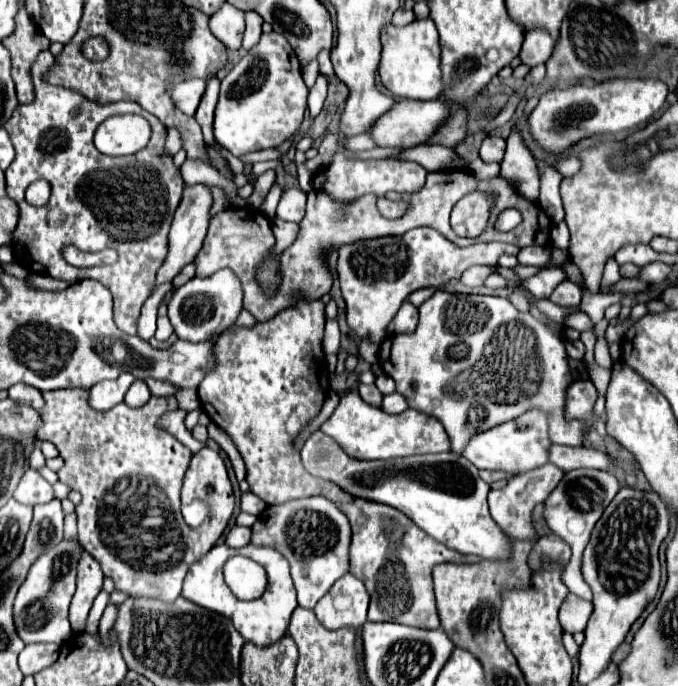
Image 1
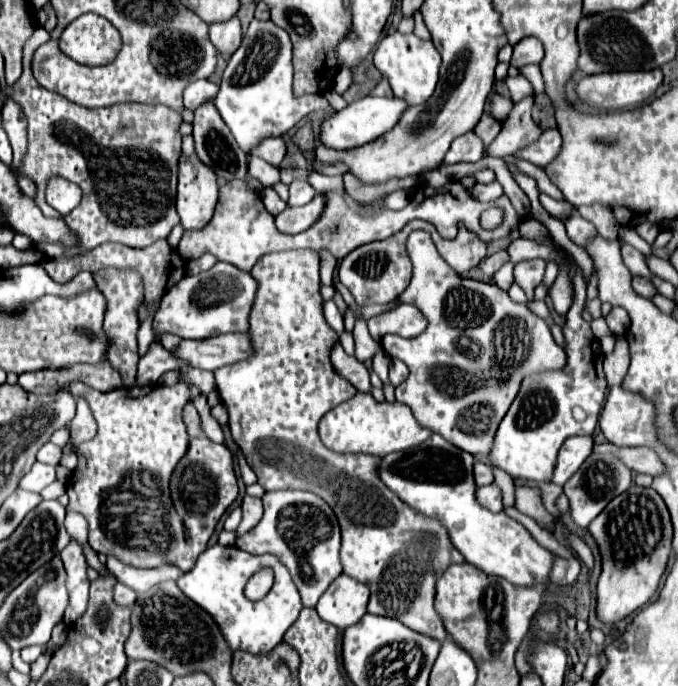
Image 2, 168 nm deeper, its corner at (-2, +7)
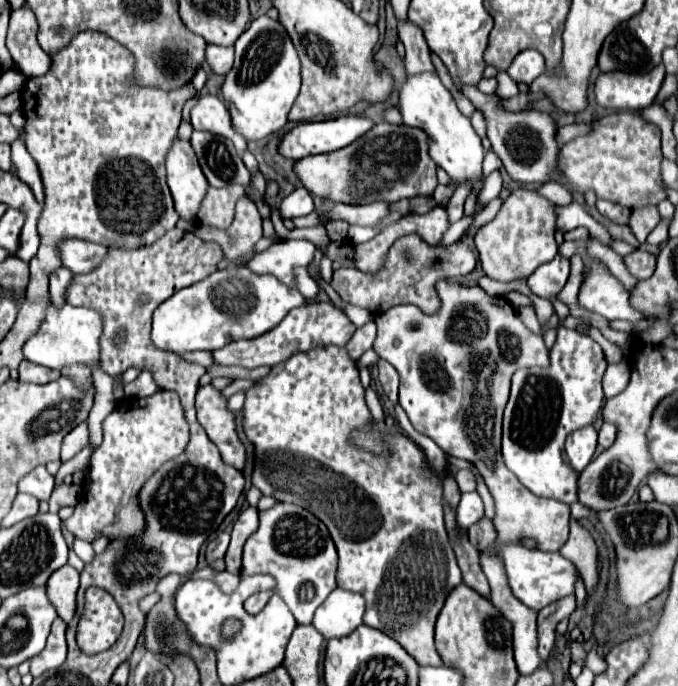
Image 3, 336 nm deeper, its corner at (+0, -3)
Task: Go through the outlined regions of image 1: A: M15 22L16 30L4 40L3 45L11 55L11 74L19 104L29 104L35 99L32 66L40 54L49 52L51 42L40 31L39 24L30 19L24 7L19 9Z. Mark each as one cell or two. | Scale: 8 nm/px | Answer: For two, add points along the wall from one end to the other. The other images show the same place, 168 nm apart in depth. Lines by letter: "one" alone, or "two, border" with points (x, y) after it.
A: one

